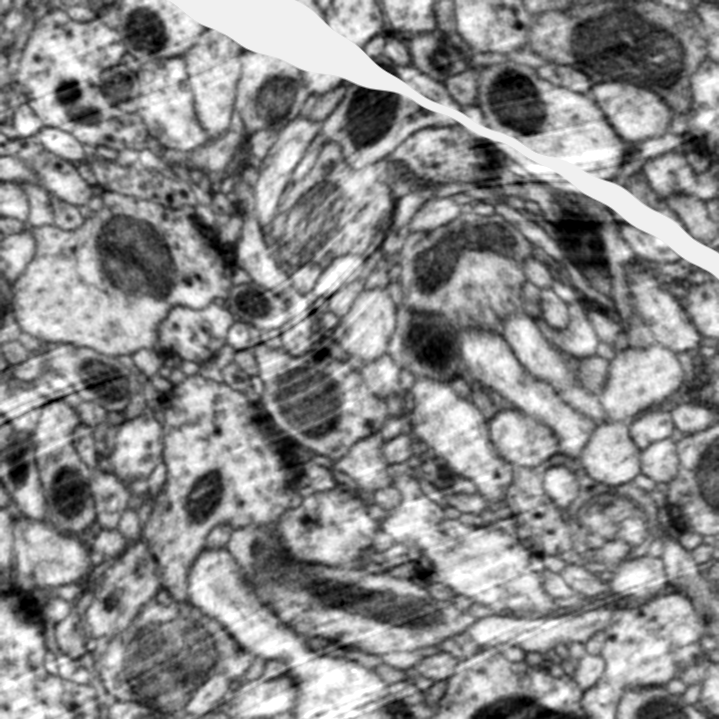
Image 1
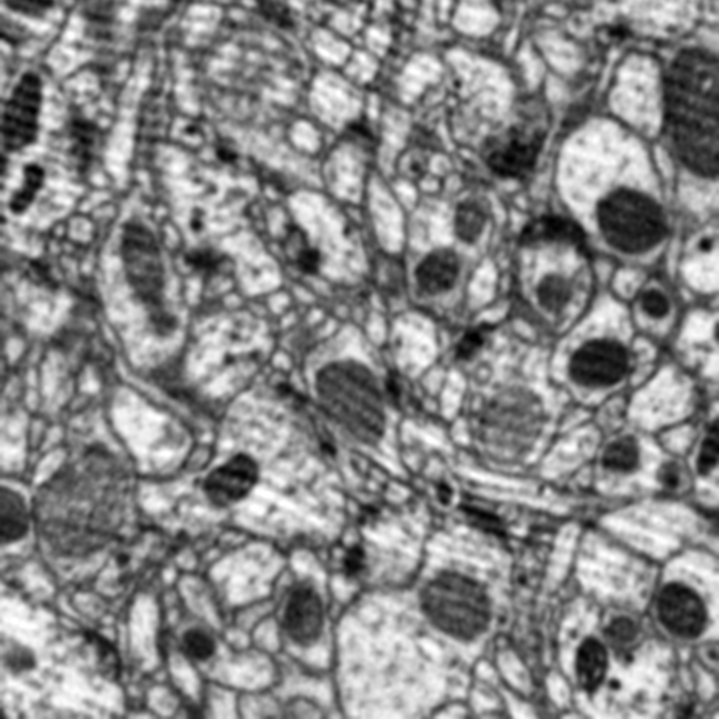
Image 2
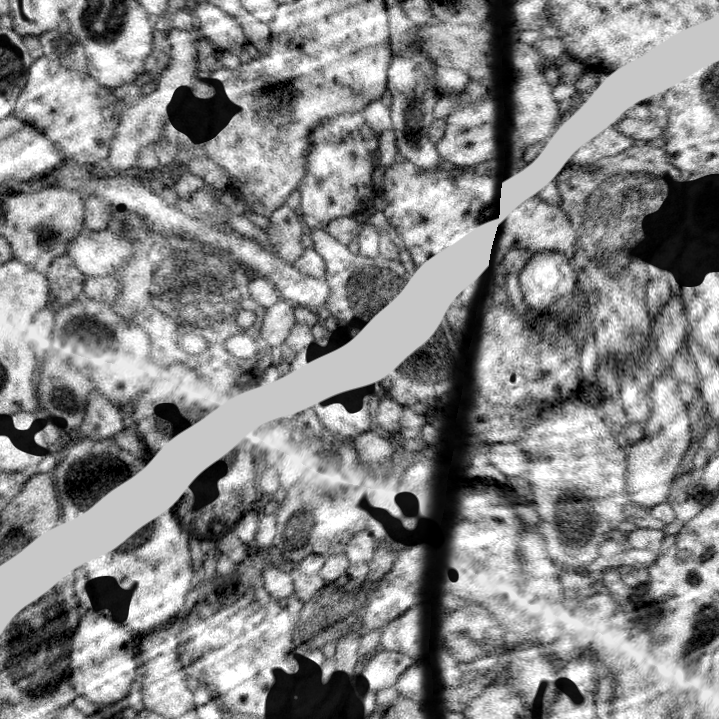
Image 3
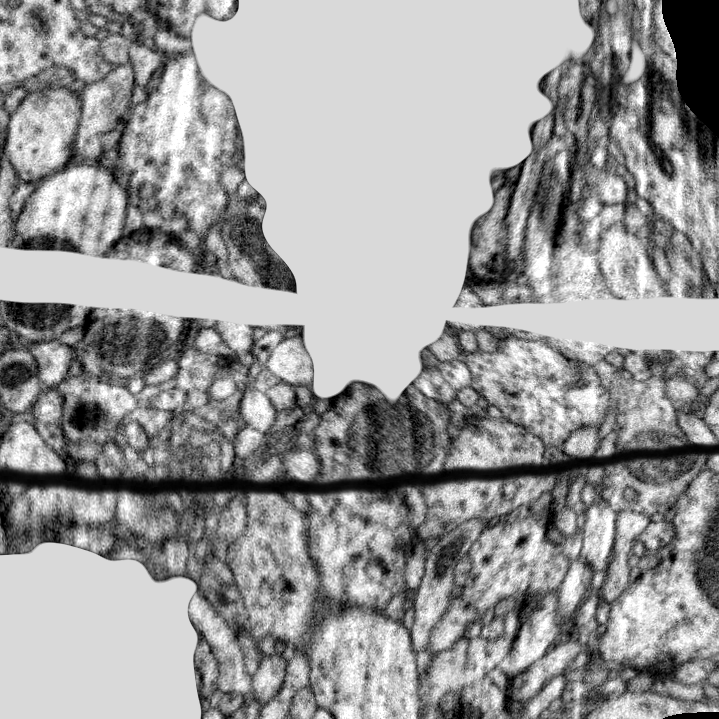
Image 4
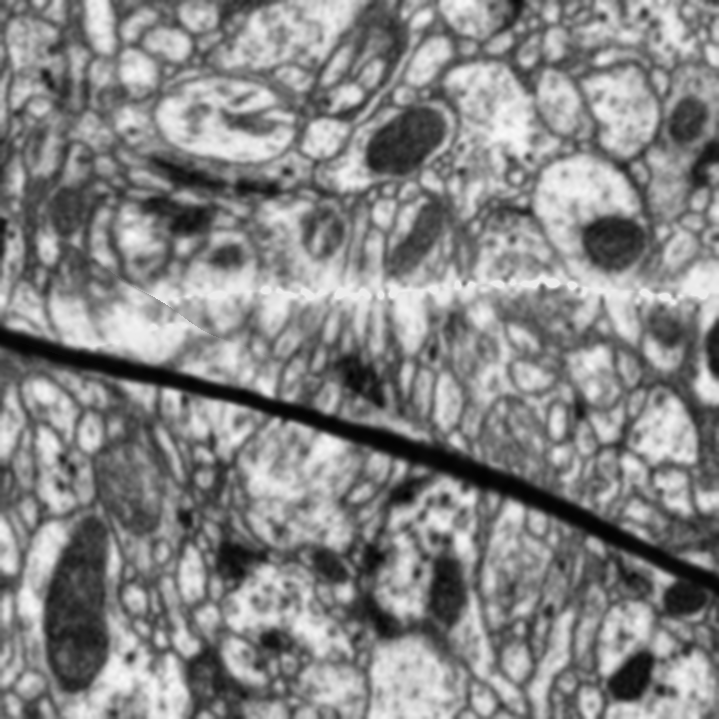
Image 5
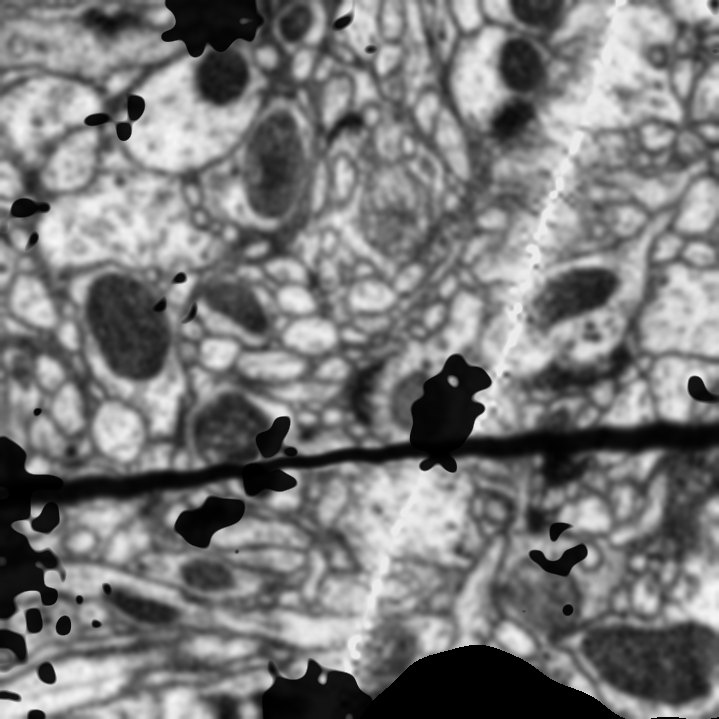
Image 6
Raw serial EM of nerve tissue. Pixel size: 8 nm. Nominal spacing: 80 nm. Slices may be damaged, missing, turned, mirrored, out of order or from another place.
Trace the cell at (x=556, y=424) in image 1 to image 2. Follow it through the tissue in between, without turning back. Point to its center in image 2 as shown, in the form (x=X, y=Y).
(x=388, y=220)

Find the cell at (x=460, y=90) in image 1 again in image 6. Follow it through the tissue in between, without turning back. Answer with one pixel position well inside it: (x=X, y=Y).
(x=301, y=68)

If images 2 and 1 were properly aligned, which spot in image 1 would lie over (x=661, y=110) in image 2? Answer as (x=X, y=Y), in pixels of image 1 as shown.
(x=624, y=87)

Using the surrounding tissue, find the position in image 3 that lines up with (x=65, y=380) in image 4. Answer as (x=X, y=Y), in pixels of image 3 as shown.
(x=107, y=381)

